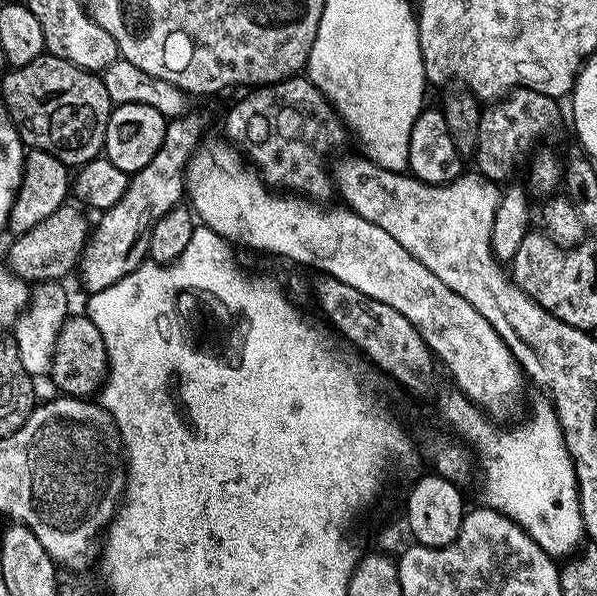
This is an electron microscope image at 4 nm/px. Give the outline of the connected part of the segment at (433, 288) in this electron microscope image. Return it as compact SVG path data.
M202 141L185 168L187 202L200 225L215 231L219 237L230 243L242 242L243 245L262 250L265 254L290 258L301 266L314 266L321 274L329 274L335 280L343 280L343 284L351 284L351 288L359 288L359 292L371 296L371 300L383 300L383 304L391 304L395 312L403 312L403 316L411 320L419 336L423 336L423 340L432 350L433 357L444 369L445 366L449 369L449 374L457 385L454 387L460 393L476 406L480 406L490 419L498 423L505 424L518 417L516 414L521 410L521 401L525 398L525 386L527 387L522 368L499 336L499 332L495 332L495 328L491 328L485 317L475 312L475 308L471 308L471 304L467 304L467 300L463 300L459 292L451 292L451 288L447 288L447 284L443 284L443 280L439 280L439 276L435 276L435 272L431 272L427 264L419 264L419 260L415 260L415 256L411 256L411 252L407 252L407 248L403 248L403 244L399 244L399 240L395 240L391 232L383 232L379 224L363 220L363 216L359 216L354 210L341 204L337 204L334 210L324 210L321 207L324 205L304 196L278 196L271 192L256 169L247 165L244 157L228 141L220 141Z

